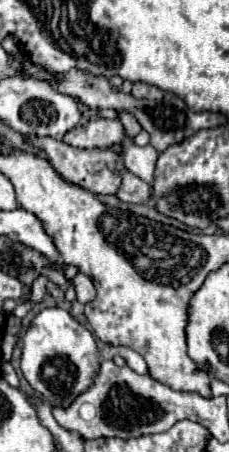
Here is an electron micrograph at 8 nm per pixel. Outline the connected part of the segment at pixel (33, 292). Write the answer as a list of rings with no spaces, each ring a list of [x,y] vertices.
[[[40,275],[34,283],[32,283],[32,289],[30,289],[30,299],[34,303],[42,303],[46,297],[46,277]]]

